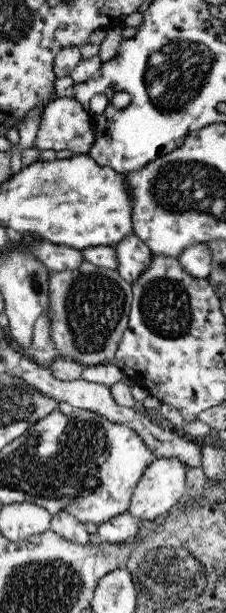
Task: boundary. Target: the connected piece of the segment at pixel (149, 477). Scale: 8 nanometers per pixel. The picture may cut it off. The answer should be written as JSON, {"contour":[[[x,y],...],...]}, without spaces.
{"contour":[[[178,458],[155,459],[142,474],[133,491],[128,511],[142,521],[158,521],[171,512],[177,505],[186,489],[186,470],[188,469]]]}

